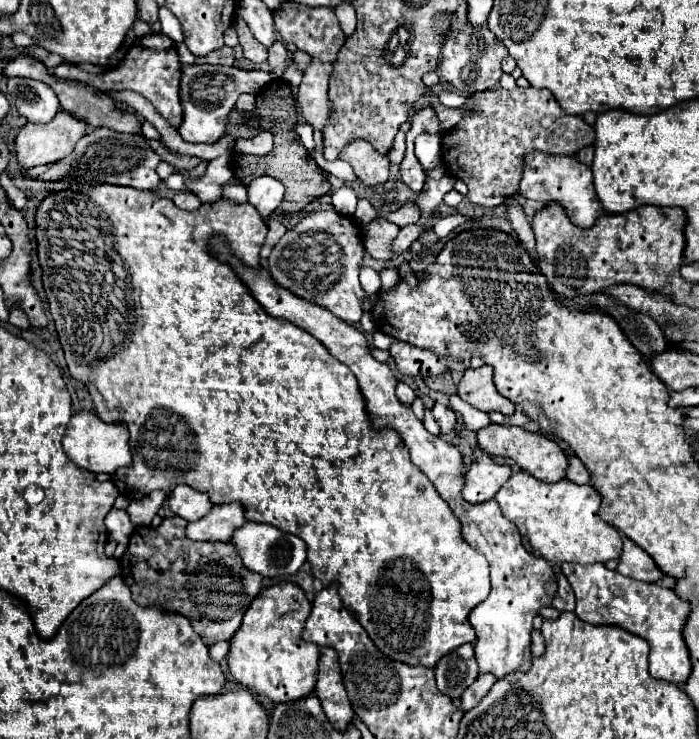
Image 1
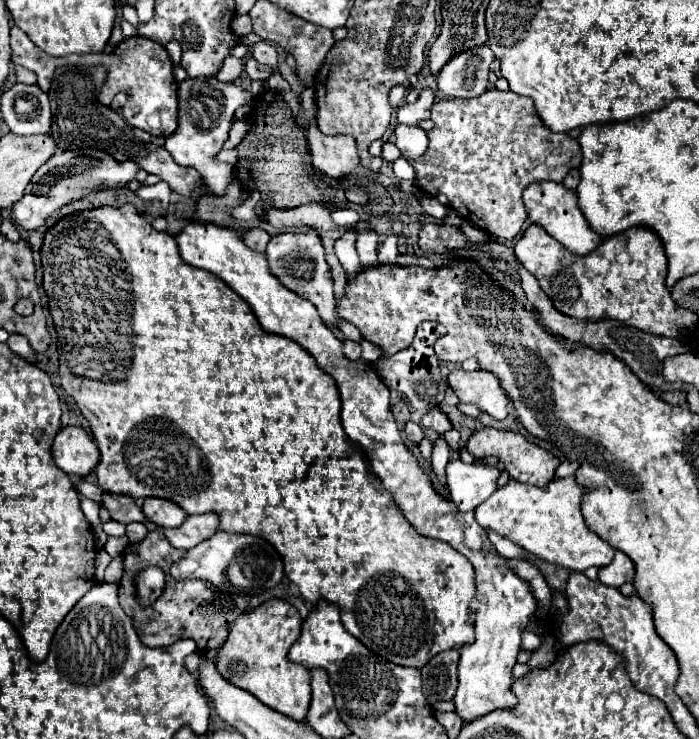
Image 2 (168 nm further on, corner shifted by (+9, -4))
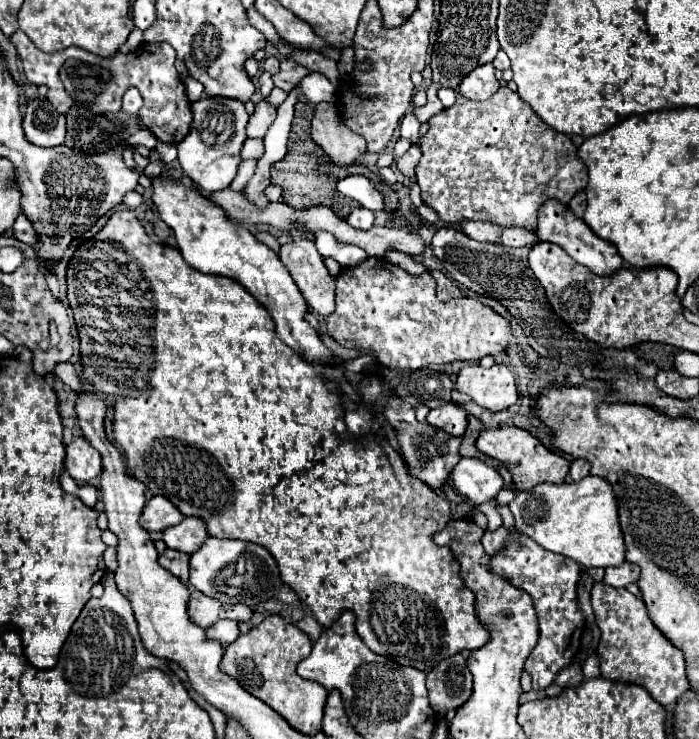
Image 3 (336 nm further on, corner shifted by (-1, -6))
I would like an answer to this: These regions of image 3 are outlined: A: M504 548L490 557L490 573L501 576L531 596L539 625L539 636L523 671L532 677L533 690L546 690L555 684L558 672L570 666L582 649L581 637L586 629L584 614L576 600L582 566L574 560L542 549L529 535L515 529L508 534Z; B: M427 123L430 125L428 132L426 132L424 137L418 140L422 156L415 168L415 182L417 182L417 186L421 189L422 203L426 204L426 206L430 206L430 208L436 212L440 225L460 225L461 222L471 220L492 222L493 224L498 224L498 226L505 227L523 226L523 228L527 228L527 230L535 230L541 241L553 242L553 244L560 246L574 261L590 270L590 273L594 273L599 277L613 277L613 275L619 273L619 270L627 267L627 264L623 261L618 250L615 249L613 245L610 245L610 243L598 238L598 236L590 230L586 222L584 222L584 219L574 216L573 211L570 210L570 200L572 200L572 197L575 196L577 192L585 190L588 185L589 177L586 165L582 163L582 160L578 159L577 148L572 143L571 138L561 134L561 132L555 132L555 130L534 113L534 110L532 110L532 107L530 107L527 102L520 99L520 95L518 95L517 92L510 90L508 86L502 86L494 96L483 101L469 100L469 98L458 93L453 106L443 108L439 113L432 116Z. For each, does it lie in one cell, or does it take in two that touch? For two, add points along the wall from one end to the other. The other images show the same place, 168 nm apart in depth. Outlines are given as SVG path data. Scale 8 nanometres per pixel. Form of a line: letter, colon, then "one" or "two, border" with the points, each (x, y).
A: one
B: two, border (568, 205), (553, 199), (547, 200), (537, 212), (535, 231)

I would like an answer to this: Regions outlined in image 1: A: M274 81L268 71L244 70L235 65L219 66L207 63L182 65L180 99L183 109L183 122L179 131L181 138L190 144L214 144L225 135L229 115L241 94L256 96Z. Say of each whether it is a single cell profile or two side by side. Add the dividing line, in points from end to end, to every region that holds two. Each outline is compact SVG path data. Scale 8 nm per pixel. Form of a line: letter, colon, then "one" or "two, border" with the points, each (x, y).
A: one

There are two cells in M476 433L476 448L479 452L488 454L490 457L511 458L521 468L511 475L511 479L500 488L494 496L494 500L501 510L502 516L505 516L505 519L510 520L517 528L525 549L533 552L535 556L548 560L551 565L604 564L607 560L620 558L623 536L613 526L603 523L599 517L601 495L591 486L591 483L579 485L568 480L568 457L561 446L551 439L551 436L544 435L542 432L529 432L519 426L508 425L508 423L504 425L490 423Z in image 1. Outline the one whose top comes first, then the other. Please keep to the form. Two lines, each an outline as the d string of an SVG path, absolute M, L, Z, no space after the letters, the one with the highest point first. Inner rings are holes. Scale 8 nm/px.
M490 423L476 432L477 450L488 454L490 457L503 456L511 458L524 472L529 472L531 476L541 480L541 482L555 483L566 478L568 471L568 457L557 442L551 436L544 433L535 433L524 430L519 426L511 426L508 423Z
M519 470L515 472L515 474L511 475L511 479L507 480L507 483L500 488L499 492L497 492L496 496L494 496L495 503L497 503L499 509L501 510L502 516L505 516L506 520L510 520L514 527L517 528L518 535L521 536L521 543L524 544L524 548L530 550L535 554L535 556L539 556L545 560L548 560L551 565L560 565L563 563L577 563L582 565L589 564L604 564L607 560L611 559L619 559L622 554L622 534L618 532L613 526L603 523L601 517L599 517L599 508L601 504L601 495L591 486L591 483L579 485L575 482L571 482L568 480L568 477L563 478L563 480L558 480L555 483L541 482L541 480L537 480L529 474L529 472L524 472L523 470Z

